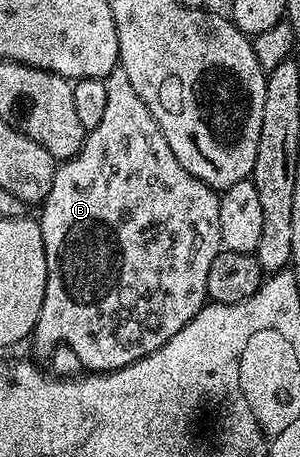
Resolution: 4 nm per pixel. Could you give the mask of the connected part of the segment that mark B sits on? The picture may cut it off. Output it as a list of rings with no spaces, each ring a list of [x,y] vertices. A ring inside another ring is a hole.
[[[120,66],[113,68],[110,75],[105,77],[105,81],[108,90],[108,106],[104,109],[104,118],[100,120],[100,126],[87,131],[82,150],[73,160],[61,161],[55,167],[52,190],[48,192],[46,199],[40,205],[40,211],[42,211],[40,223],[46,251],[46,289],[40,318],[32,333],[36,351],[49,354],[53,352],[57,344],[67,344],[76,350],[83,369],[94,374],[114,372],[117,368],[128,366],[160,350],[164,342],[180,334],[180,330],[188,326],[188,322],[192,322],[194,315],[207,303],[208,269],[218,253],[223,251],[219,193],[209,188],[204,182],[200,182],[200,178],[188,174],[188,170],[184,170],[184,166],[176,162],[176,154],[172,154],[172,146],[168,146],[168,138],[164,138],[156,118],[152,118],[148,106],[144,106],[144,98],[136,94],[132,81],[128,79],[128,74],[124,74]]]

